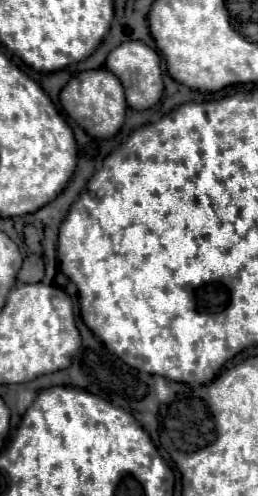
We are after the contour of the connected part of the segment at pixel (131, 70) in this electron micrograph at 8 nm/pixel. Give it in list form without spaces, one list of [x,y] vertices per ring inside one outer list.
[[[125,41],[119,47],[115,47],[109,55],[107,55],[107,63],[105,67],[115,73],[123,87],[125,87],[125,97],[127,97],[127,105],[135,111],[145,111],[149,107],[153,107],[163,93],[163,79],[161,79],[161,61],[159,55],[147,47],[143,41]]]

